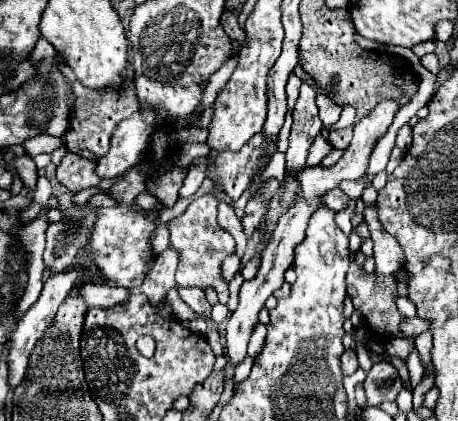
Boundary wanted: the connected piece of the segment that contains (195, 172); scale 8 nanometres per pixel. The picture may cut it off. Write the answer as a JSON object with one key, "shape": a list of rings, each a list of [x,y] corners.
{"shape":[[[202,156],[194,159],[188,174],[186,174],[186,180],[184,180],[184,184],[182,184],[180,192],[178,192],[178,198],[194,196],[194,192],[200,188],[206,174],[208,174],[208,160],[206,160],[206,157]]]}

